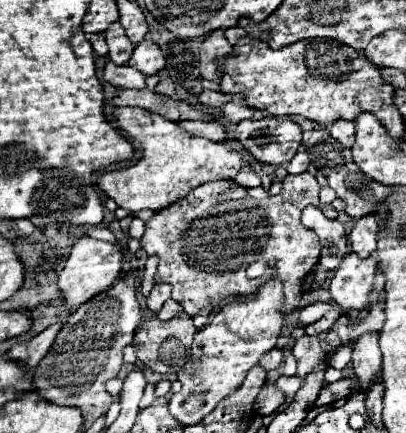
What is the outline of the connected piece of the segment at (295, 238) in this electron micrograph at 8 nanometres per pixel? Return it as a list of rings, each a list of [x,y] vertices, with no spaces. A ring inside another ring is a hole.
[[[288,175],[282,181],[282,191],[278,195],[252,203],[247,197],[247,188],[233,180],[210,181],[178,199],[178,203],[158,211],[146,223],[140,243],[148,255],[160,259],[156,281],[172,285],[172,299],[178,301],[190,317],[194,317],[210,299],[218,305],[230,295],[250,295],[268,279],[280,279],[284,283],[286,301],[282,311],[290,313],[298,307],[302,279],[314,269],[322,249],[318,235],[300,223],[300,213],[306,205],[316,205],[326,217],[338,217],[338,211],[330,203],[318,199],[318,191],[320,185],[314,175]],[[228,200],[234,203],[228,205]],[[260,257],[268,259],[266,273],[258,279],[248,279],[248,265]]]

